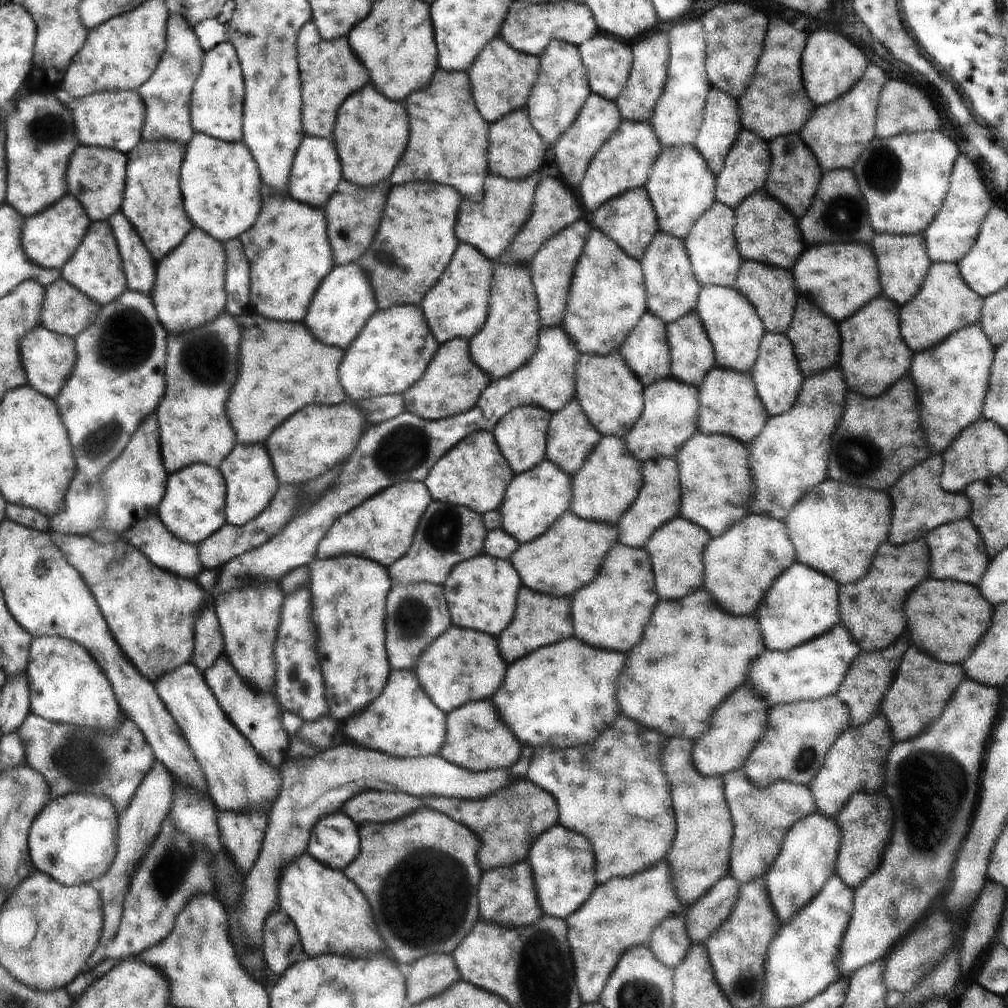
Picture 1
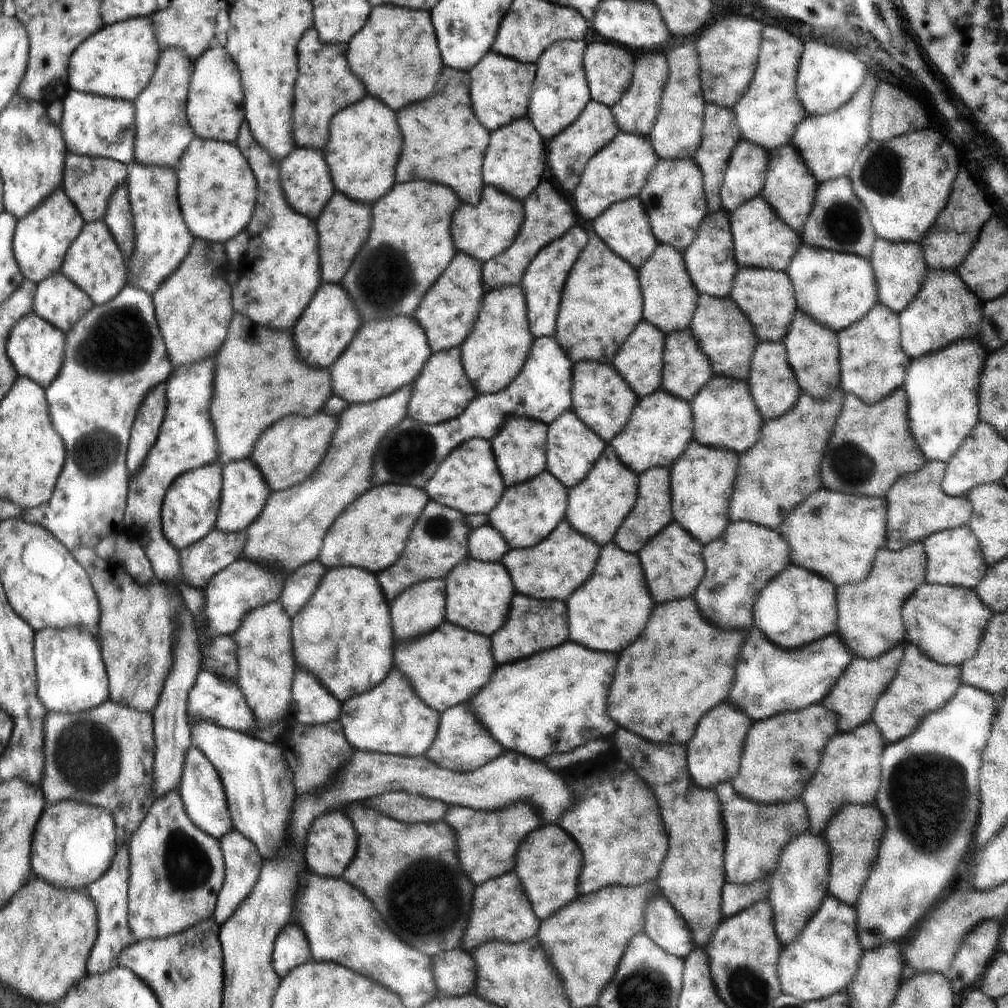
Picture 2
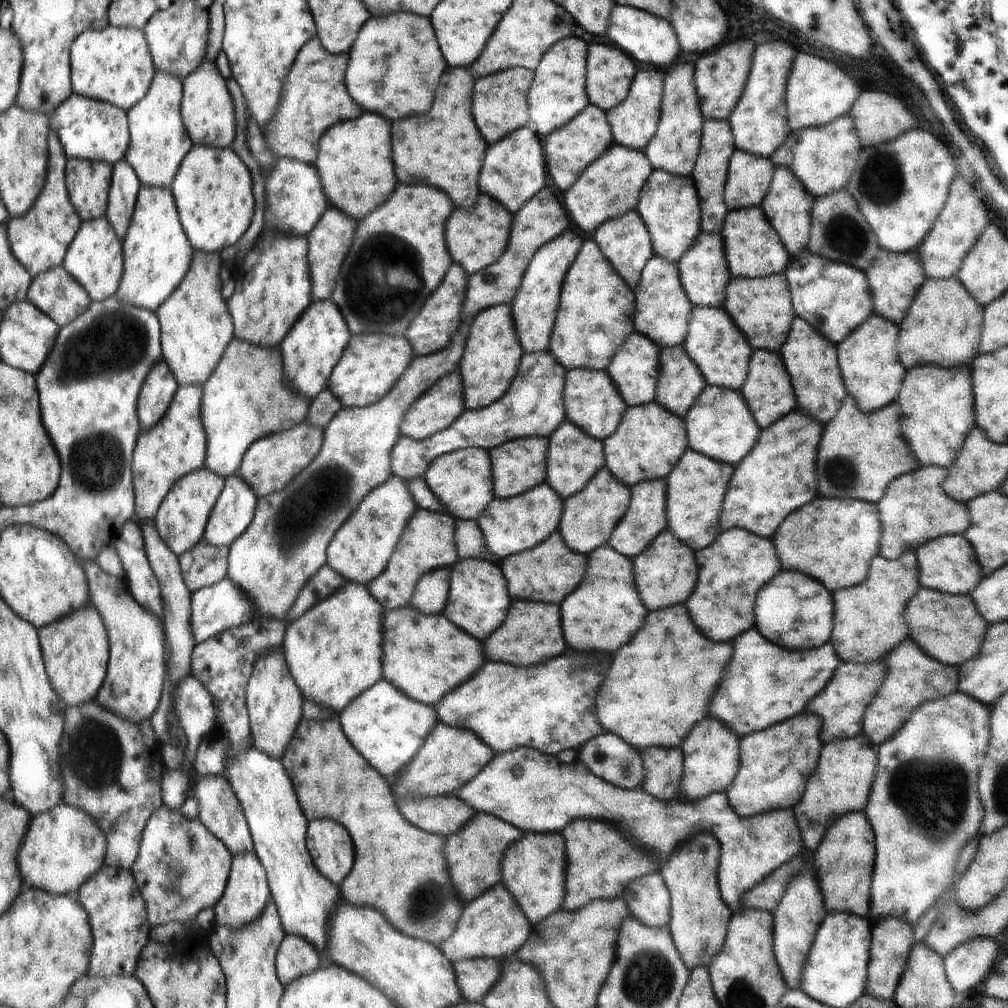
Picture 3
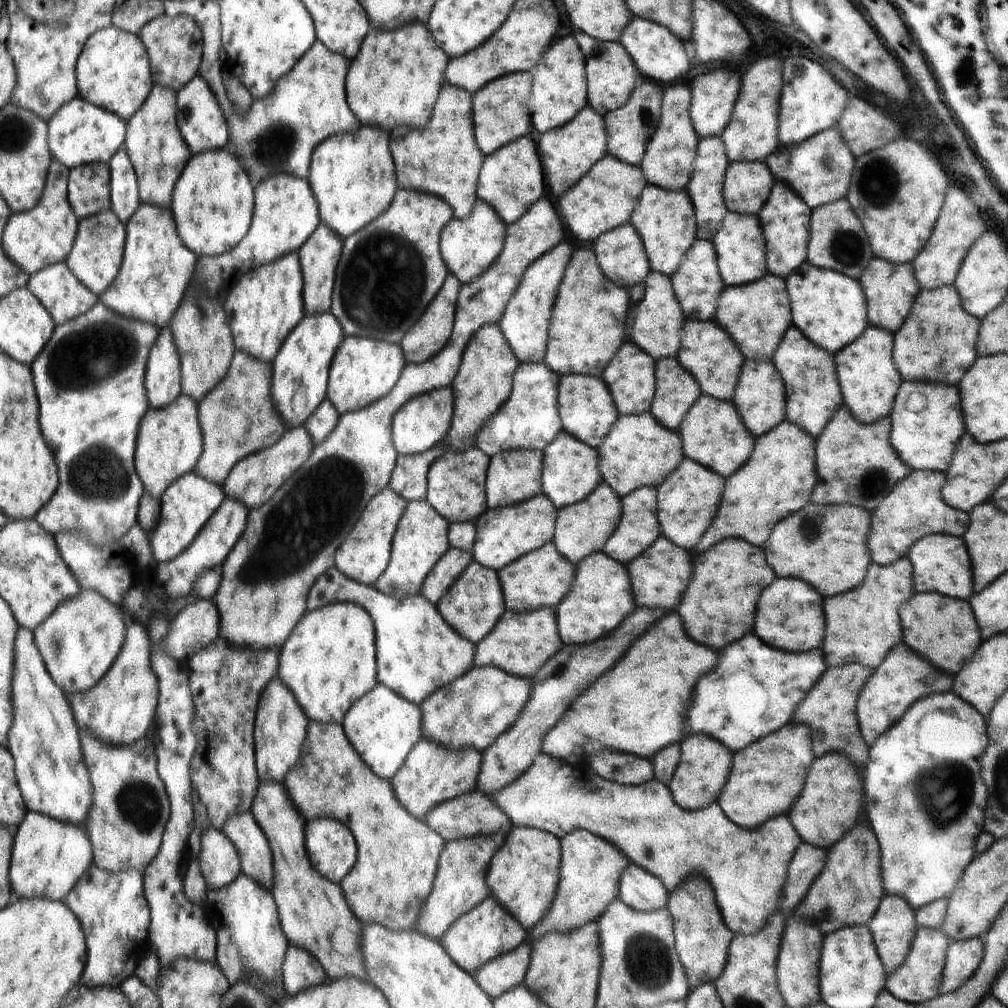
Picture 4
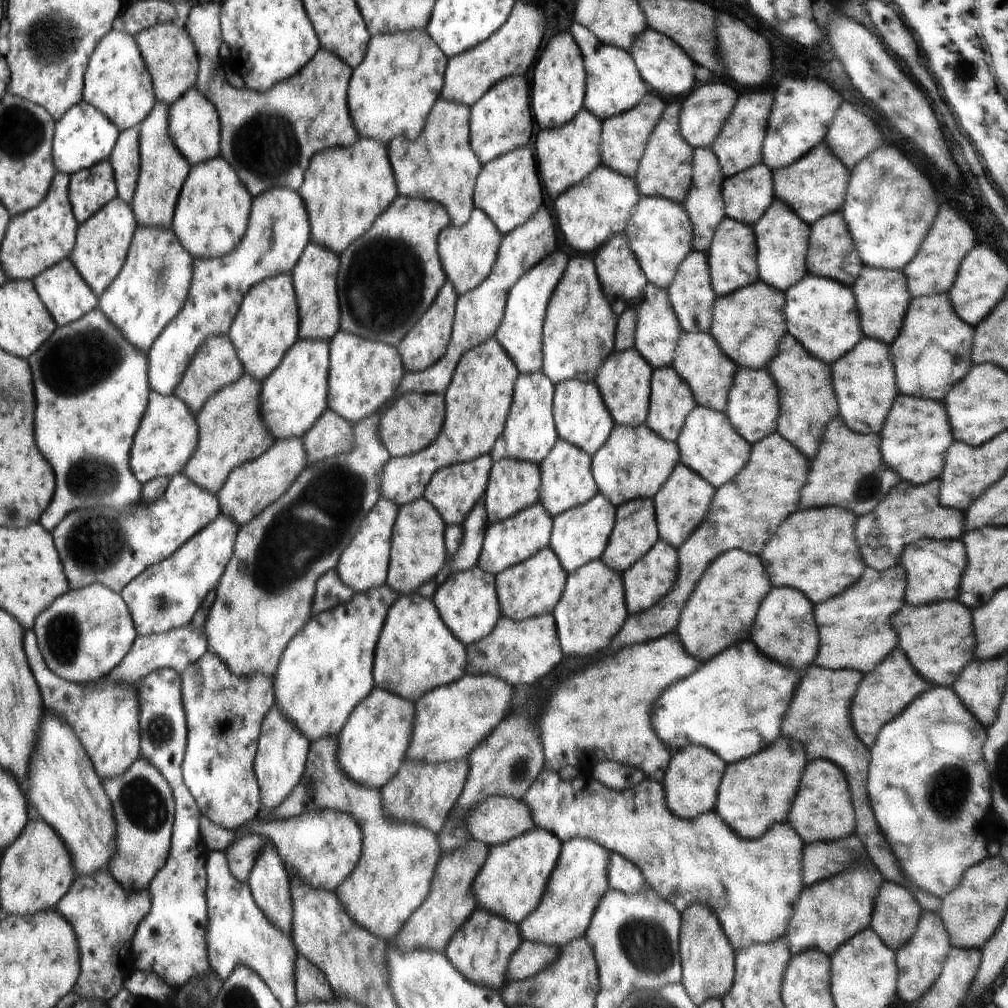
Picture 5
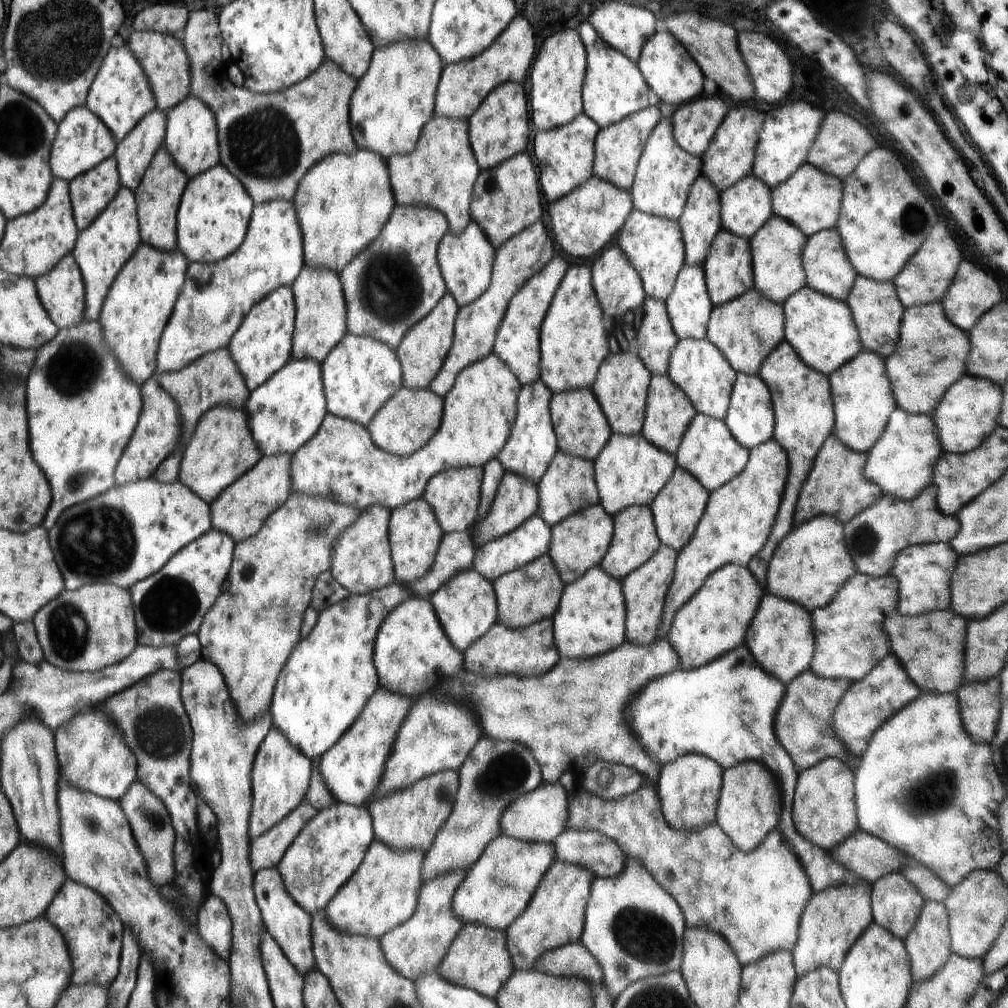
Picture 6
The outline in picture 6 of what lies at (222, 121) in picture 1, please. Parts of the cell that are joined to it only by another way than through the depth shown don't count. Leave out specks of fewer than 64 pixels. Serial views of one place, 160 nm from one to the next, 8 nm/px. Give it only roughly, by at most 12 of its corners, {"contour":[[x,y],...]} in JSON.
{"contour":[[169,109],[164,146],[189,179],[220,164],[213,111]]}

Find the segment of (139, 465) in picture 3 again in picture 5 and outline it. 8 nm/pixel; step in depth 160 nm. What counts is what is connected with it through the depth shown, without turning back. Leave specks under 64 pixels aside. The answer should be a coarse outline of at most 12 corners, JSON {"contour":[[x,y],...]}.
{"contour":[[153,393],[133,448],[146,485],[183,473],[197,450],[196,416]]}

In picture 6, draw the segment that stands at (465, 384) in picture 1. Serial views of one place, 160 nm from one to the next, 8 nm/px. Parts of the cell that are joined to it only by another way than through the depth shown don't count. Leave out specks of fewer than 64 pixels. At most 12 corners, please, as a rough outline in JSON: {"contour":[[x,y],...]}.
{"contour":[[403,386],[368,427],[388,454],[432,441],[445,402]]}

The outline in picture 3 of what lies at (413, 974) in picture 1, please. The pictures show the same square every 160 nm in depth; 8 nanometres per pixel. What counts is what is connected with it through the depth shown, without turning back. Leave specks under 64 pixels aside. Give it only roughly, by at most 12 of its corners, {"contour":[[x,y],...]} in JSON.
{"contour":[[501,958],[452,964],[463,998],[481,1005],[503,976]]}

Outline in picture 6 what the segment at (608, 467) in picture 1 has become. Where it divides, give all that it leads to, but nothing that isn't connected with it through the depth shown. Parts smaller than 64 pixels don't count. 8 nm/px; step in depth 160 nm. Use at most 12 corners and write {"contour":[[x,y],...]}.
{"contour":[[600,504],[555,525],[549,556],[564,584],[601,565],[613,516]]}

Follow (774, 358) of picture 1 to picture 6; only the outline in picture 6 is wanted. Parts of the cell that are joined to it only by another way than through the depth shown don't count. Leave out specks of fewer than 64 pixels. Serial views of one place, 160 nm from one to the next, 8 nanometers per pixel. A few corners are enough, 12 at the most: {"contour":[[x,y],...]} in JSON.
{"contour":[[738,373],[724,423],[748,451],[773,439],[772,396]]}

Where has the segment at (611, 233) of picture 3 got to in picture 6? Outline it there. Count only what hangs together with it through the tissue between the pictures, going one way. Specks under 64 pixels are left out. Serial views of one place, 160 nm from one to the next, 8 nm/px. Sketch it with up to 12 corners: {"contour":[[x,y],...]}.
{"contour":[[615,243],[595,258],[594,290],[614,328],[647,297]]}

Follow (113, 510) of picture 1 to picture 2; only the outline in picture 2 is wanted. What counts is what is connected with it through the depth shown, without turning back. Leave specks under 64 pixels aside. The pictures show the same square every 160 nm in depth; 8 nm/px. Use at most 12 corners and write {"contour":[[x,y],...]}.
{"contour":[[165,383],[149,392],[132,430],[132,480],[153,451],[168,413]]}

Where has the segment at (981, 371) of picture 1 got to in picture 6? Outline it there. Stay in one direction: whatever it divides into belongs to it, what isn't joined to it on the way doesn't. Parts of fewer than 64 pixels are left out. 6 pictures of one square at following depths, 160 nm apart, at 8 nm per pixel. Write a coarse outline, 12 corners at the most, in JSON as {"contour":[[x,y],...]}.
{"contour":[[896,409],[867,453],[882,495],[913,501],[943,453],[931,416]]}

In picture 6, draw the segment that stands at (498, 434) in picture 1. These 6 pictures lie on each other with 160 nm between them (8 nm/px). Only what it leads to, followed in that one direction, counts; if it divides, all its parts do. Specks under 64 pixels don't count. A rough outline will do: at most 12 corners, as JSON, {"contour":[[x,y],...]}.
{"contour":[[504,470],[473,545],[506,536],[540,509],[530,478]]}

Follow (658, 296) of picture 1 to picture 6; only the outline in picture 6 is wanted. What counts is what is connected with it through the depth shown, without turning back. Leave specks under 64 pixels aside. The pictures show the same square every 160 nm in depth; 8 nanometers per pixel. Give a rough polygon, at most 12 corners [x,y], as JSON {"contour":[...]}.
{"contour":[[646,297],[638,356],[666,375],[678,344],[664,301]]}

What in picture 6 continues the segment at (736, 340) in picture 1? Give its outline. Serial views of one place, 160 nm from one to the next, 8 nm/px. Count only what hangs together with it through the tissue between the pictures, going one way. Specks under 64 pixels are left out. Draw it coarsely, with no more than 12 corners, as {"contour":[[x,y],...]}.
{"contour":[[682,338],[667,376],[697,413],[725,420],[738,373],[707,339]]}

